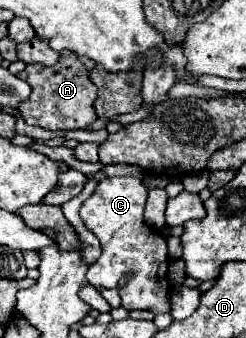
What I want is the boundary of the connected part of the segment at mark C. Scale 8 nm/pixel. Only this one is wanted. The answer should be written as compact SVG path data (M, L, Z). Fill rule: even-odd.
M105 178L97 184L95 192L81 206L81 220L99 238L101 256L89 266L87 280L93 286L117 288L121 296L121 306L125 310L153 310L169 312L169 282L167 282L167 240L153 232L153 228L143 218L143 208L147 200L147 188L139 178ZM131 276L131 280L121 286L119 280Z

